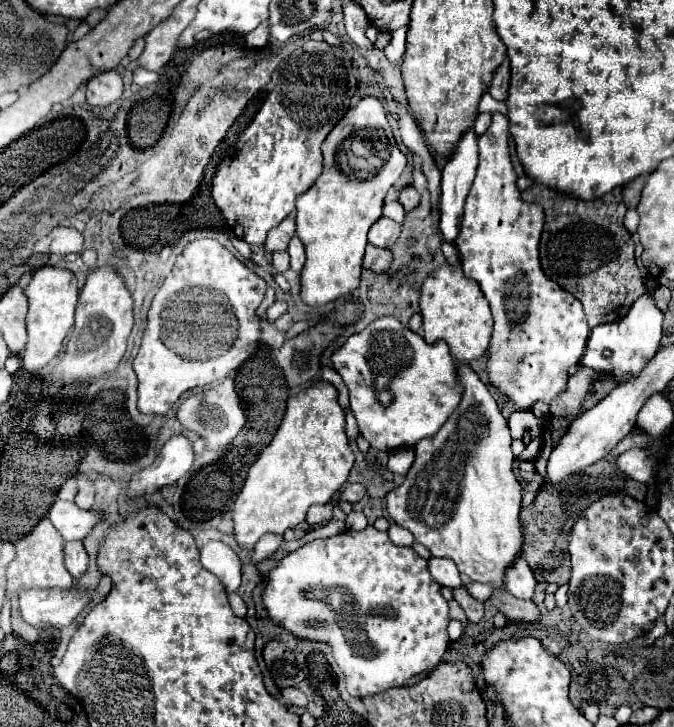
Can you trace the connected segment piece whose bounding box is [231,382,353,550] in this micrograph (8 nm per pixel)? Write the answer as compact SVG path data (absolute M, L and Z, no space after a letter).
M315 382L307 390L299 392L287 402L287 412L283 422L273 438L273 442L263 450L259 460L249 468L243 490L239 492L231 512L233 512L233 530L235 540L243 550L253 550L255 542L271 532L283 534L285 530L297 526L305 520L307 508L311 504L327 504L347 482L353 466L353 452L345 436L345 414L337 402L337 390L329 382Z

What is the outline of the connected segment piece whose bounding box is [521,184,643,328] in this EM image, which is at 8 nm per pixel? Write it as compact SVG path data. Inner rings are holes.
M535 184L523 190L521 196L523 200L541 204L545 210L545 228L539 242L539 260L541 260L543 272L583 304L583 312L589 320L589 328L595 328L605 322L621 320L629 312L631 304L643 294L643 280L633 254L635 244L631 240L631 234L623 226L623 216L627 208L621 200L621 188L613 188L613 192L607 192L605 196L595 200L581 200L581 198L573 198L569 194L561 194L557 190L545 188L541 184Z

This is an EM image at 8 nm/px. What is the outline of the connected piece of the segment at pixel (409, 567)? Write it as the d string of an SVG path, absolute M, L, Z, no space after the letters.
M367 526L365 530L359 530L359 532L341 532L337 536L331 536L331 538L323 538L323 540L313 540L309 544L305 544L303 548L287 554L277 568L271 570L271 574L265 578L267 580L267 588L263 592L263 602L265 602L265 608L271 616L271 620L279 626L283 626L285 630L293 632L295 636L299 638L307 638L307 640L319 640L319 642L327 642L331 648L333 648L333 656L337 660L337 664L341 666L341 670L345 672L345 678L347 678L347 690L351 696L357 696L357 698L363 698L367 694L379 694L379 692L385 692L389 688L397 688L397 686L403 686L407 680L411 680L413 676L421 674L421 672L427 672L427 670L433 670L443 654L447 652L449 648L449 634L447 634L447 624L449 624L449 604L447 600L441 596L441 586L431 578L429 570L427 570L427 560L423 560L413 548L405 546L395 546L387 532L379 532L375 530L373 526Z

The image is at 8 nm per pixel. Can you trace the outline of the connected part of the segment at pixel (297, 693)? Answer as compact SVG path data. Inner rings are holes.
M283 688L281 694L283 694L283 698L285 698L287 702L291 702L291 704L295 704L295 706L307 708L307 704L309 704L307 696L305 696L301 690L297 690L297 688Z

